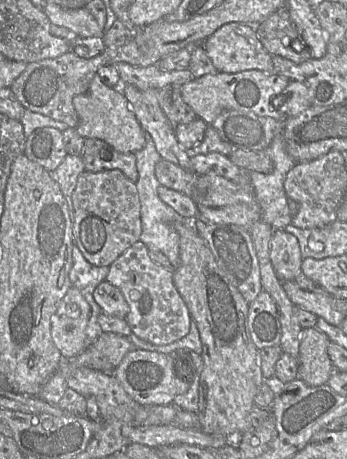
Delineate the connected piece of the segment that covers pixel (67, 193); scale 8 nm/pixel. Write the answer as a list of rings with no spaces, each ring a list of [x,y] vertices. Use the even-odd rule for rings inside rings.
[[[67,154],[62,163],[52,172],[53,180],[59,185],[67,202],[67,209],[71,222],[74,220],[72,193],[75,189],[79,175],[85,171],[81,156]]]

